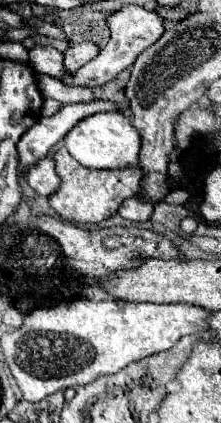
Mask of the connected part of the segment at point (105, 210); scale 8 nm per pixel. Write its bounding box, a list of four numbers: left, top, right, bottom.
[50,148,142,224]

